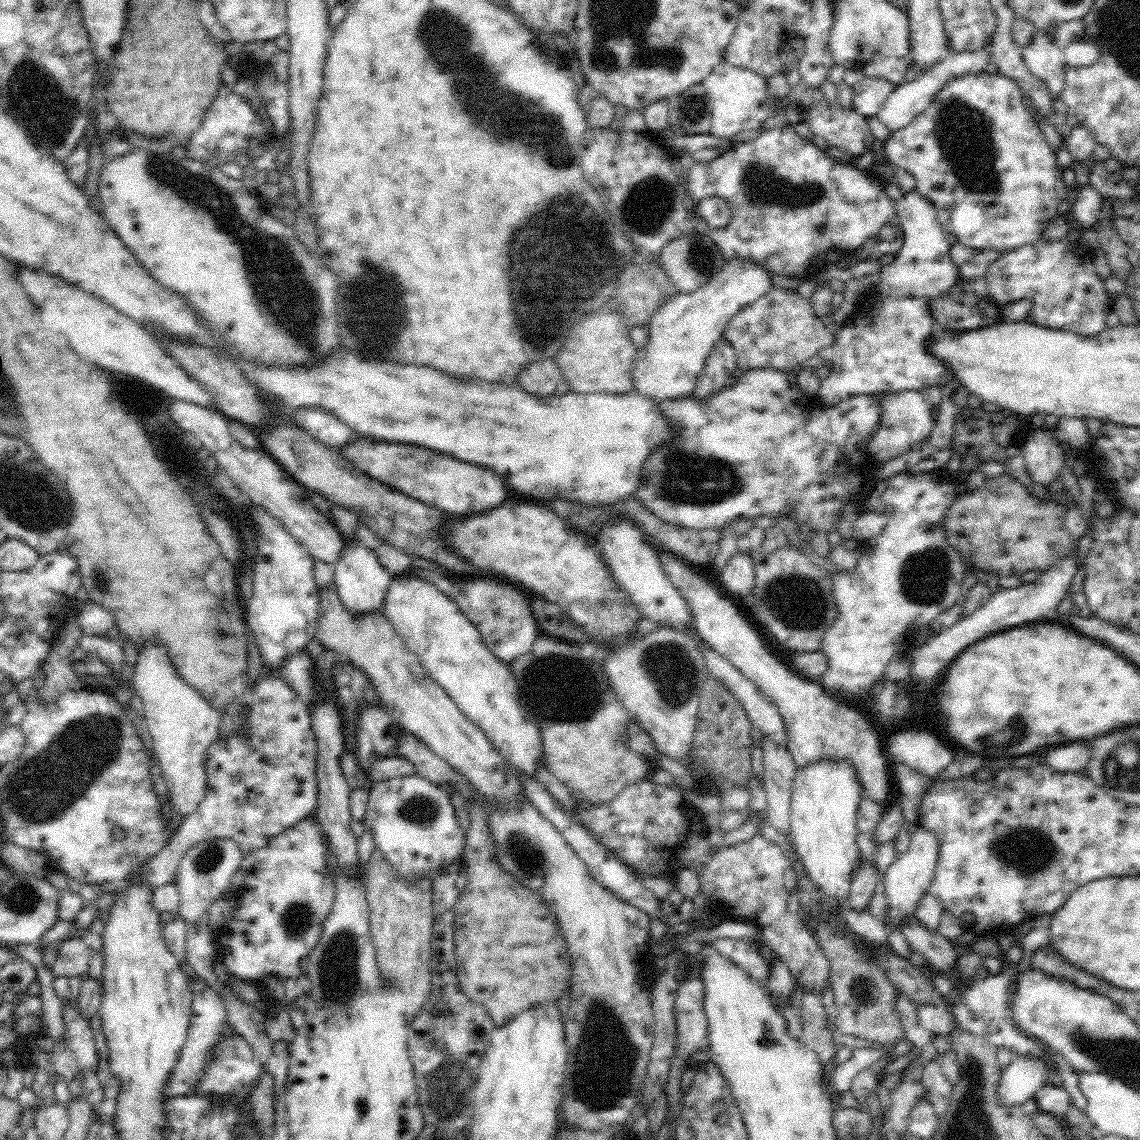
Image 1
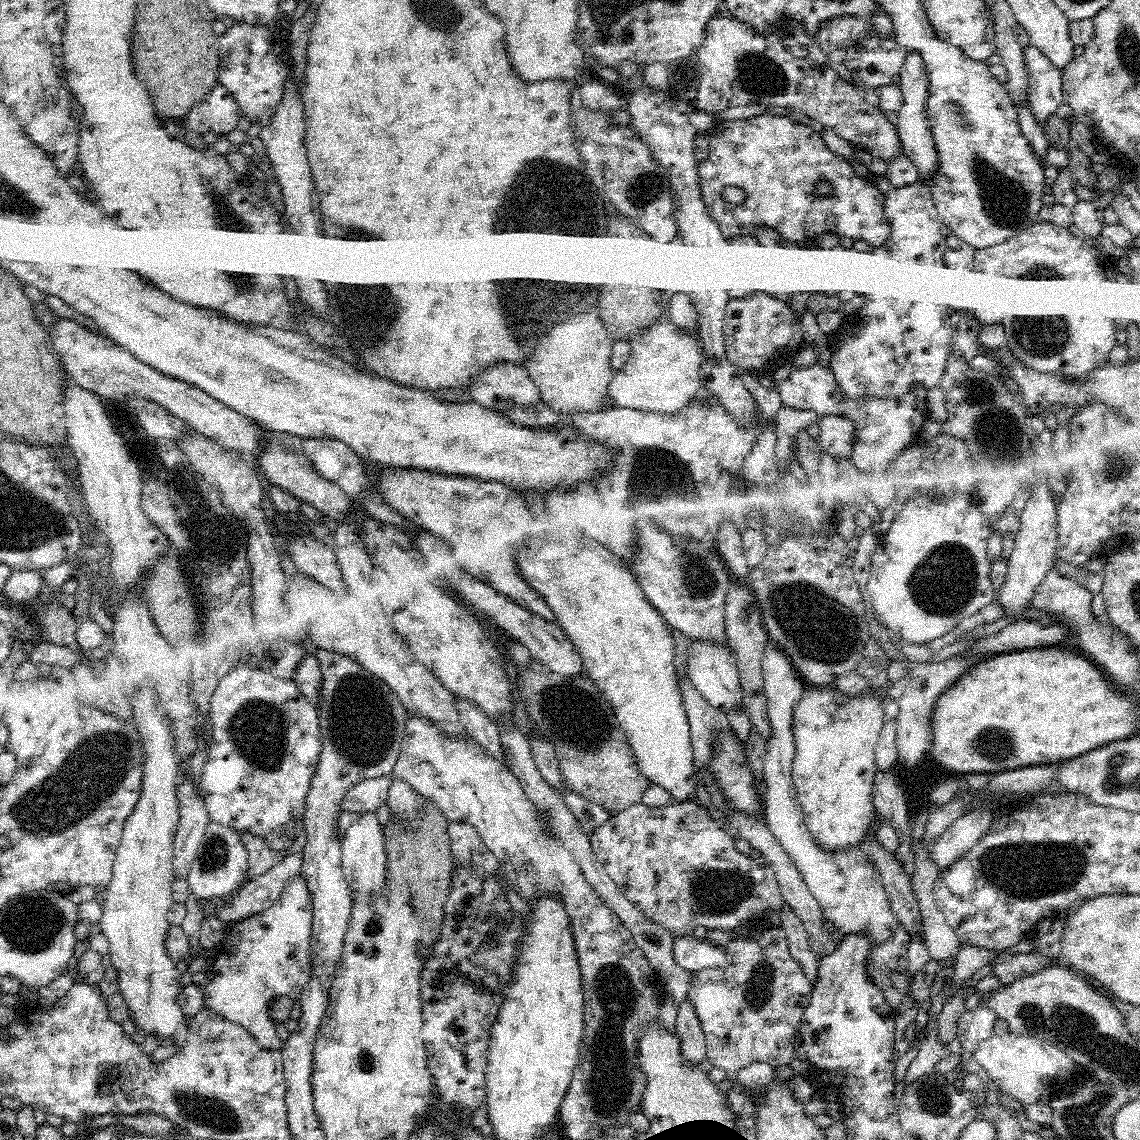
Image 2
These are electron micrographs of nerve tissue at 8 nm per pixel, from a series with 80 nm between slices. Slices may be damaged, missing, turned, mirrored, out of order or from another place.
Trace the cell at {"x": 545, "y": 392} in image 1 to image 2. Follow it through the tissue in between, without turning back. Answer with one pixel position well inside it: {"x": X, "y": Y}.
{"x": 499, "y": 385}

